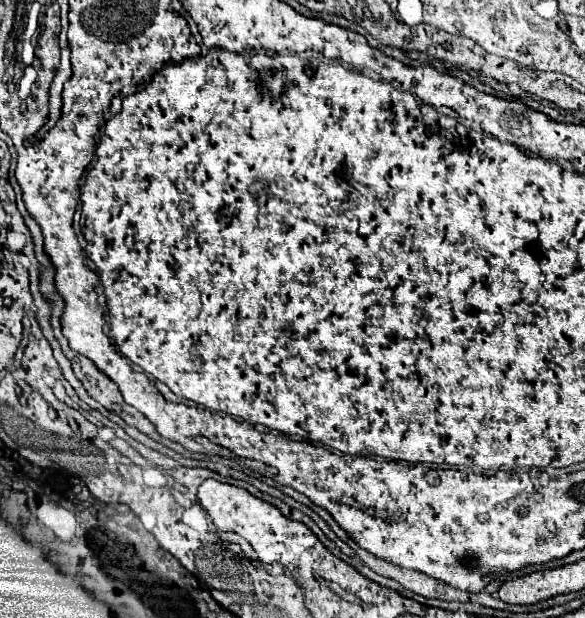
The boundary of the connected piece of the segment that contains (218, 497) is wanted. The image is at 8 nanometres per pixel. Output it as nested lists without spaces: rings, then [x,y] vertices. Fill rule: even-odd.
[[[211,478],[199,486],[197,500],[199,500],[199,506],[211,516],[213,524],[219,530],[233,530],[239,536],[243,536],[253,546],[261,562],[271,562],[271,564],[277,562],[293,572],[293,548],[321,548],[323,546],[319,538],[305,524],[285,518],[275,506],[255,498],[243,488],[223,484]]]

